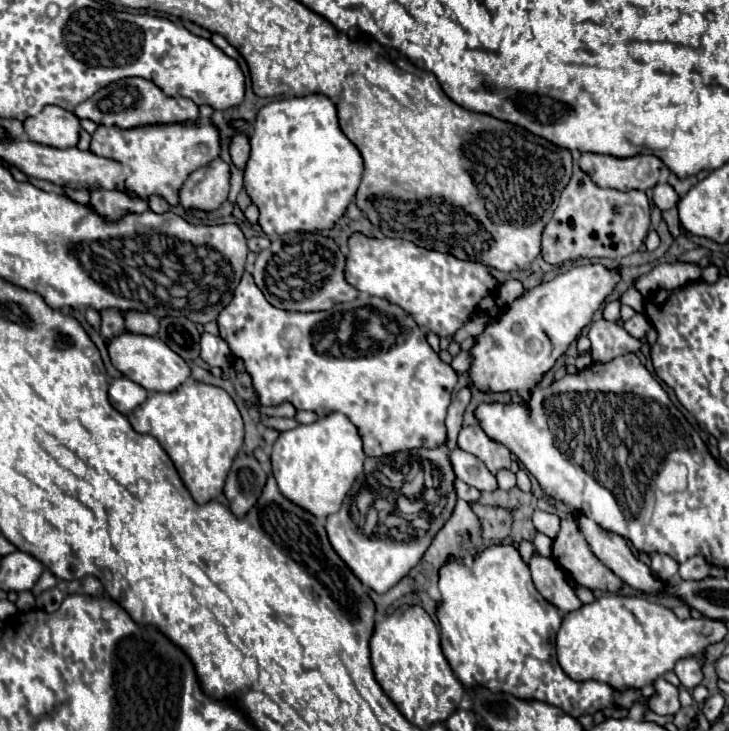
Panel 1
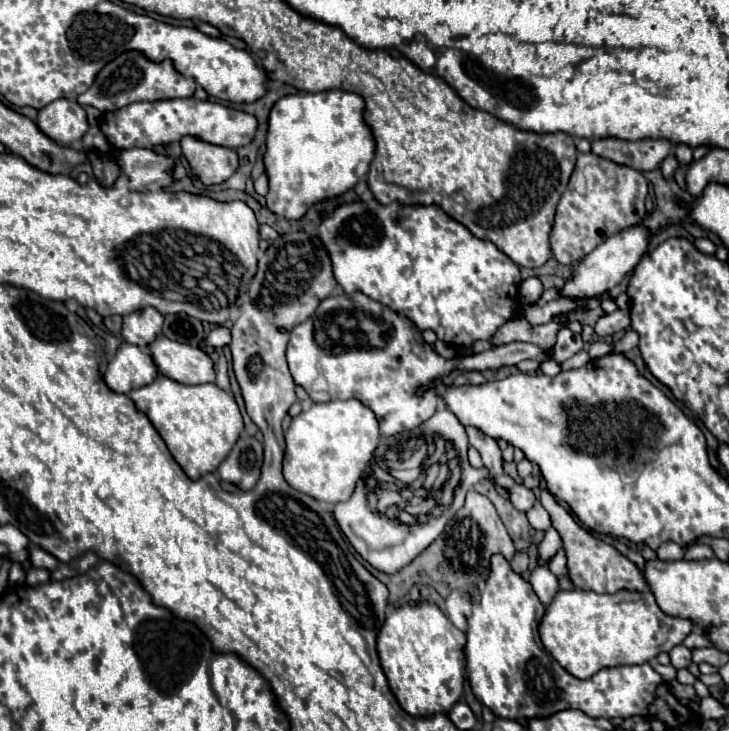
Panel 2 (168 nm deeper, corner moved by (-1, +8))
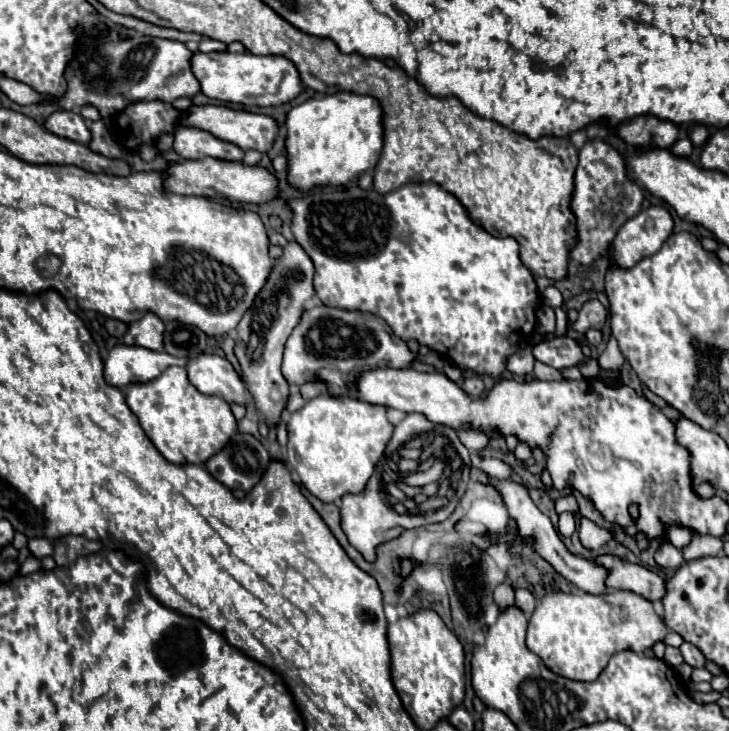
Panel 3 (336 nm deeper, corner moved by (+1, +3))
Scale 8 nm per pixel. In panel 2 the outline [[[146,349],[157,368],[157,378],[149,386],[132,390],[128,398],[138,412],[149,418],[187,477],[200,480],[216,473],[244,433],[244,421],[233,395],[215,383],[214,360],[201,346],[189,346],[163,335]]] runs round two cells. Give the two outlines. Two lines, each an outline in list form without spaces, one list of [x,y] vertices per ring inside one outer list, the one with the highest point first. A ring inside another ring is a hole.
[[[160,335],[146,345],[146,349],[158,375],[186,385],[216,382],[214,360],[201,346],[189,346]]]
[[[157,375],[153,383],[132,390],[128,398],[134,402],[138,412],[149,418],[171,457],[191,480],[200,480],[205,475],[216,473],[244,433],[243,416],[235,398],[215,382],[186,385]]]

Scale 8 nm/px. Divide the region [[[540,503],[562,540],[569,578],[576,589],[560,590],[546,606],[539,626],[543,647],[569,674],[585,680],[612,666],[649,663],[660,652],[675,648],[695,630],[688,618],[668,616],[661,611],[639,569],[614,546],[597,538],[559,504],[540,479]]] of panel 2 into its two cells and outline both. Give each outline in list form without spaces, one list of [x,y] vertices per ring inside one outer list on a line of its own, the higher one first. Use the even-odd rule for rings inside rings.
[[[540,479],[541,499],[540,503],[549,514],[551,525],[562,540],[562,548],[566,552],[566,560],[569,569],[569,578],[572,580],[576,589],[590,590],[601,594],[615,594],[621,590],[644,592],[650,590],[645,582],[642,570],[639,569],[623,554],[620,554],[614,546],[609,545],[597,538],[586,527],[581,525],[580,521],[575,520],[573,516],[559,504],[560,501],[555,499],[551,492],[547,490],[544,479]]]
[[[560,590],[553,602],[546,606],[539,626],[539,637],[543,647],[551,653],[558,664],[569,674],[585,680],[596,672],[612,666],[634,666],[649,663],[660,652],[675,648],[695,630],[688,618],[668,616],[661,611],[650,590],[644,592],[621,590],[615,594],[601,594],[590,590]]]

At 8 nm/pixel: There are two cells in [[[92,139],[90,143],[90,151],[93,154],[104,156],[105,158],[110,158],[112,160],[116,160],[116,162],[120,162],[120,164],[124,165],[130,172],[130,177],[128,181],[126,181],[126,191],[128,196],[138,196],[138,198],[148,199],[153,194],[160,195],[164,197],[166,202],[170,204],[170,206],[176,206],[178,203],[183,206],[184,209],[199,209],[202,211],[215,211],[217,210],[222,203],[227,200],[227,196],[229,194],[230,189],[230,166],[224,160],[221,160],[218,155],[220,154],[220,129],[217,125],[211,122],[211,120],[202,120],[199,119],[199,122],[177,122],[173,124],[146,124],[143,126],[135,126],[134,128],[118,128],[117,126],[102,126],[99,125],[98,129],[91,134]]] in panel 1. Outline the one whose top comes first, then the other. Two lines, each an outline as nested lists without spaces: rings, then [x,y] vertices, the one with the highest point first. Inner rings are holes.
[[[211,120],[177,122],[173,124],[146,124],[134,128],[102,126],[91,134],[90,151],[120,162],[130,172],[126,181],[128,196],[148,199],[153,194],[164,197],[170,206],[179,203],[182,183],[194,170],[219,158],[220,129]]]
[[[216,158],[194,170],[179,190],[179,204],[184,209],[215,211],[227,200],[230,189],[230,166]]]

